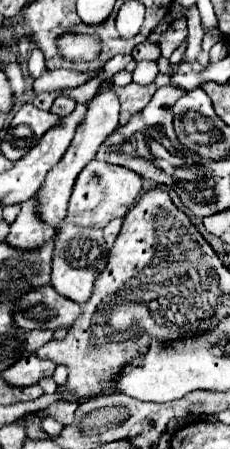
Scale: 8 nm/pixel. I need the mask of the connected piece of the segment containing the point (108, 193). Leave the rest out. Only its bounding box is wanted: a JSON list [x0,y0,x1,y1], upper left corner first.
[61,160,143,228]

